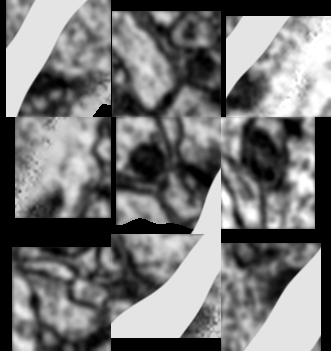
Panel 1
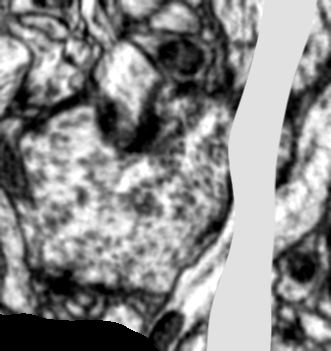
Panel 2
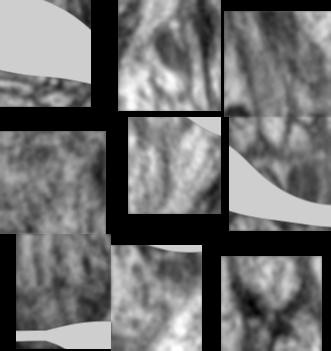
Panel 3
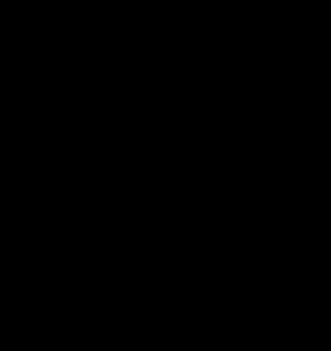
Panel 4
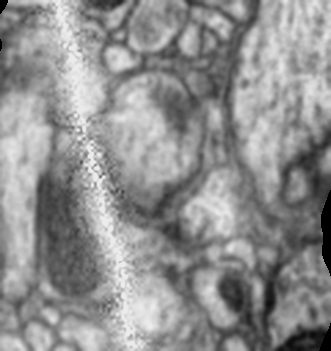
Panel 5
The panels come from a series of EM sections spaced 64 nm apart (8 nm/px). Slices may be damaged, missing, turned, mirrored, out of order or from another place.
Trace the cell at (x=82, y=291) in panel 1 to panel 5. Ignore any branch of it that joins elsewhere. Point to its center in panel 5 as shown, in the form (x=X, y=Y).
(x=119, y=60)

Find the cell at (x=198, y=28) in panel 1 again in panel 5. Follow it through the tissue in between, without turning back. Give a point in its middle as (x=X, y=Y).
(x=210, y=41)

